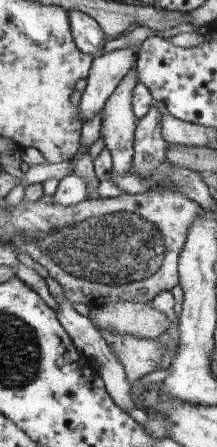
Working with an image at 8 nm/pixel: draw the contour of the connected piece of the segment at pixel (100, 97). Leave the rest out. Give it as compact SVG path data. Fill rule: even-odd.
M128 47L95 58L78 104L84 124L102 112L106 101L114 94L122 79L137 64L139 51L138 47Z

